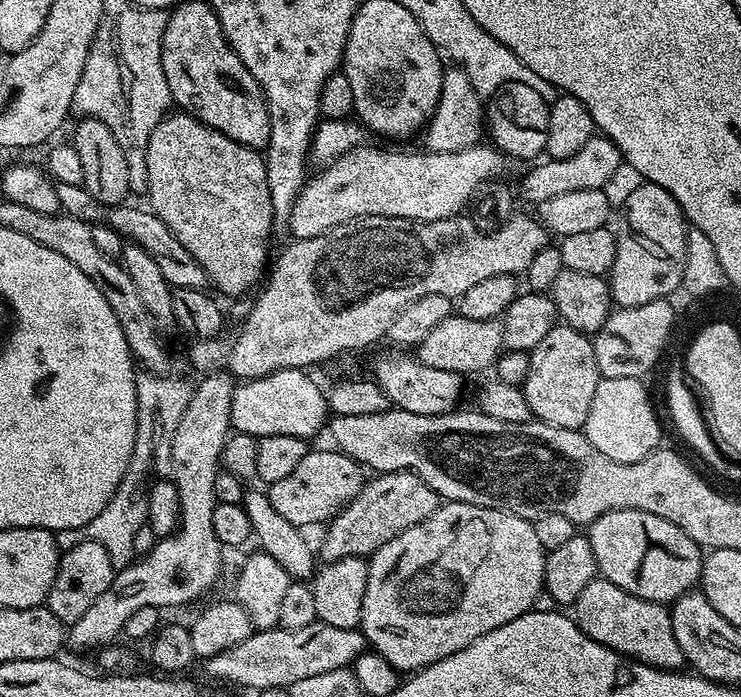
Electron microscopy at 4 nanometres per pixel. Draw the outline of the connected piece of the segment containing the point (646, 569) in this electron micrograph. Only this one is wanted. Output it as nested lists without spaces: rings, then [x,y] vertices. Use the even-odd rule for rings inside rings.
[[[629,508],[610,510],[587,525],[586,535],[590,546],[594,546],[599,575],[626,590],[626,594],[668,606],[700,583],[700,570],[704,566],[700,545],[678,530],[674,522],[658,518],[658,514]]]

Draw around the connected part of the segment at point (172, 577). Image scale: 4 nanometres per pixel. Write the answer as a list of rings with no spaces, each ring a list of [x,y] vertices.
[[[217,370],[199,377],[200,385],[191,389],[186,410],[178,418],[174,438],[170,446],[172,470],[170,479],[178,490],[180,522],[169,536],[157,539],[156,545],[139,559],[121,568],[112,584],[101,594],[86,614],[78,618],[66,632],[66,644],[72,648],[99,650],[111,645],[117,635],[123,633],[126,618],[142,606],[154,606],[161,610],[176,608],[196,600],[220,576],[220,552],[222,546],[214,538],[214,478],[222,468],[224,443],[232,428],[230,406],[237,381],[231,372]]]

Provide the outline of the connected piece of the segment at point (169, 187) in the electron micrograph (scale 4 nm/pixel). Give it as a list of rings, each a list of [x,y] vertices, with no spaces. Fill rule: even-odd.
[[[180,110],[175,114],[165,116],[162,122],[158,122],[158,126],[154,126],[154,134],[150,134],[150,142],[146,146],[146,174],[148,175],[146,199],[149,200],[147,203],[150,205],[150,211],[158,218],[162,218],[162,222],[166,222],[170,234],[174,234],[174,238],[178,238],[178,242],[182,242],[182,246],[186,246],[186,250],[190,250],[190,254],[194,254],[194,262],[198,262],[198,266],[202,266],[202,270],[206,270],[209,281],[213,285],[217,284],[228,296],[240,296],[243,292],[250,291],[256,283],[259,285],[265,279],[266,269],[270,264],[268,247],[274,244],[272,199],[270,198],[270,182],[266,182],[264,156],[257,149],[234,142],[234,138],[226,138],[226,134],[206,126],[201,120],[196,119],[195,116],[187,111]]]

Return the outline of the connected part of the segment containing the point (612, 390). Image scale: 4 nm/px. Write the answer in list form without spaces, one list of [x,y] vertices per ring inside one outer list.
[[[602,378],[594,398],[590,401],[590,414],[586,414],[583,433],[598,450],[614,462],[638,462],[657,451],[660,444],[660,420],[652,409],[652,400],[640,378]]]

